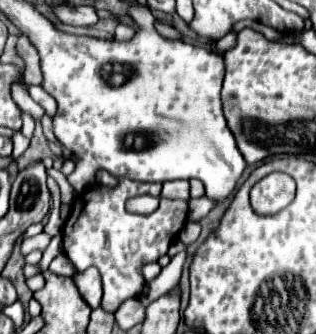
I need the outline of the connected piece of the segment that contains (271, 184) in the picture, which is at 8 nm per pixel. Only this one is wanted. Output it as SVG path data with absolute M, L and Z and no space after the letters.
M271 173L251 189L251 207L259 215L275 215L295 199L295 181L287 173Z

